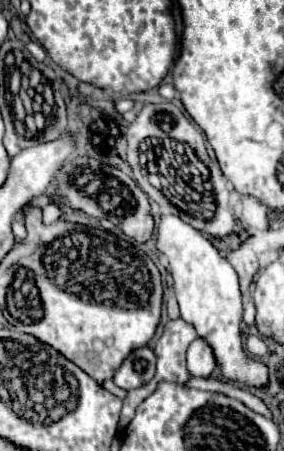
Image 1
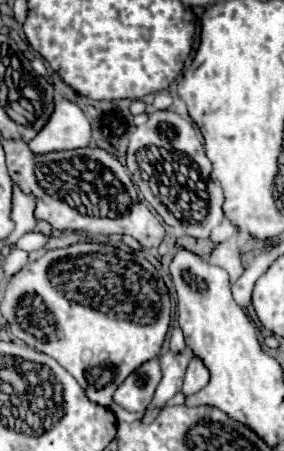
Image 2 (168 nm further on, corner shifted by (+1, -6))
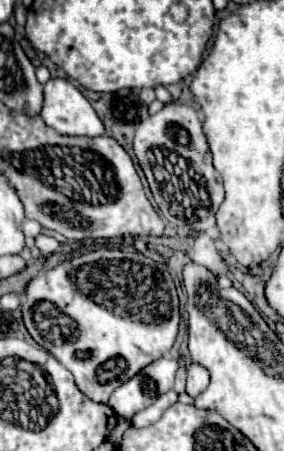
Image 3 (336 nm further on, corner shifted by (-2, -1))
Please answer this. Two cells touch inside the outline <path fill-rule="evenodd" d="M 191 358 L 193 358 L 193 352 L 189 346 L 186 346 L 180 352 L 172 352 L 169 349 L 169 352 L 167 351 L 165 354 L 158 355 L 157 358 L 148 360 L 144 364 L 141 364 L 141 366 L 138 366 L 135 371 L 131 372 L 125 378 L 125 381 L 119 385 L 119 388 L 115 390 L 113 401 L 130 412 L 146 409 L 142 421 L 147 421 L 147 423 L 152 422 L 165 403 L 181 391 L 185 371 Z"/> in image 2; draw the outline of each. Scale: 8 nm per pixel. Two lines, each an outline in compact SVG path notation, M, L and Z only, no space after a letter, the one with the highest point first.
M186 346L180 352L172 352L169 349L169 352L158 355L157 359L161 367L162 378L157 385L157 389L155 389L152 401L146 409L142 421L150 423L155 420L165 403L181 391L185 371L191 358L193 358L193 352L189 346Z
M152 358L125 378L115 390L113 401L130 412L147 409L161 378L159 361L157 358Z

